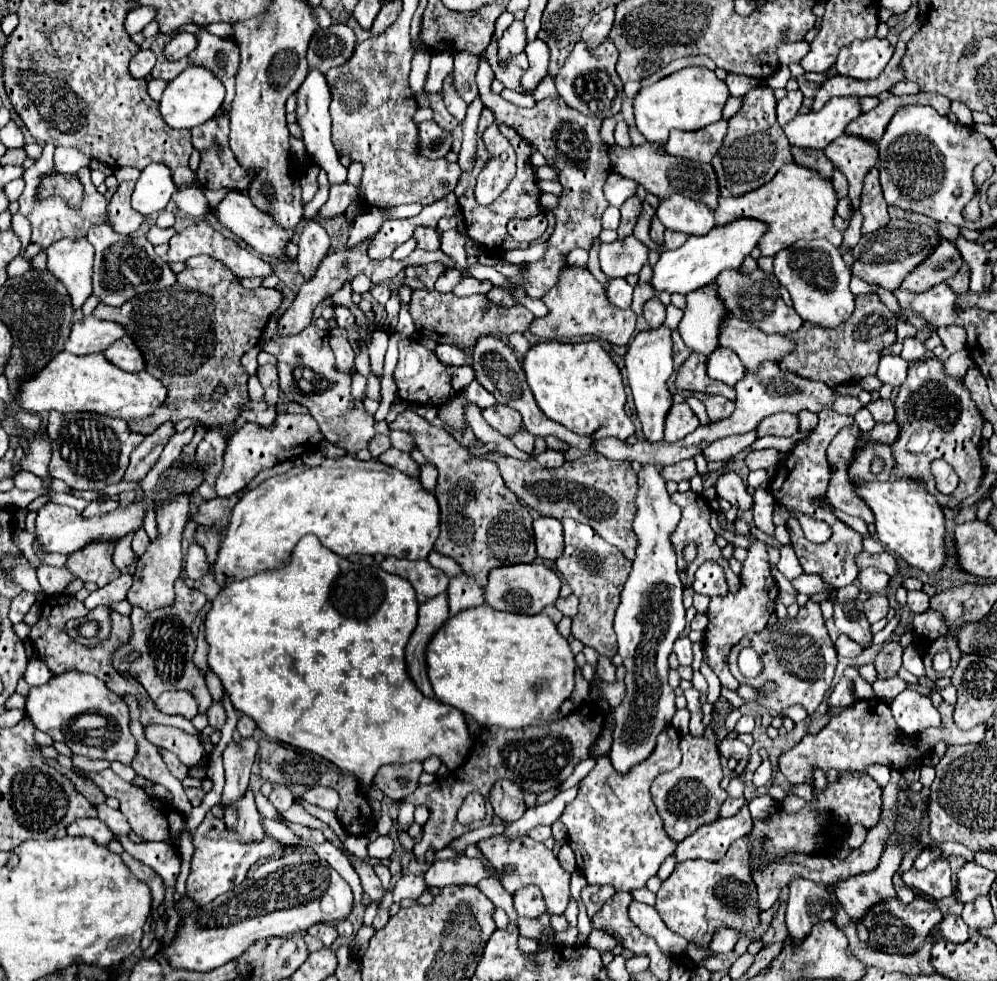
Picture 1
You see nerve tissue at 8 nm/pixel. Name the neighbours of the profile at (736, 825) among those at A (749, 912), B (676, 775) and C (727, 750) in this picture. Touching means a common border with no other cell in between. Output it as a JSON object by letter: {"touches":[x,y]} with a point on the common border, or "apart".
{"A":{"touches":[708,859]},"B":{"touches":[697,830]},"C":"apart"}

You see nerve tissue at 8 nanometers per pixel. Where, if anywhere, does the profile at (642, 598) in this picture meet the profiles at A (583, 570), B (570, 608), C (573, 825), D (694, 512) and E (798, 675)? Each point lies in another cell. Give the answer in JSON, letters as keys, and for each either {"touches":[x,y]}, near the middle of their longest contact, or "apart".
{"A":{"touches":[617,606]},"B":"apart","C":{"touches":[641,762]},"D":{"touches":[677,524]},"E":"apart"}

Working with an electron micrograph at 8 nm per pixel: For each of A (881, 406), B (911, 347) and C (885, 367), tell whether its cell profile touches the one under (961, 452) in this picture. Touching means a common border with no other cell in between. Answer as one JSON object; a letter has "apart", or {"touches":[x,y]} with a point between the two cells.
{"A":{"touches":[894,411]},"B":{"touches":[919,360]},"C":{"touches":[906,375]}}

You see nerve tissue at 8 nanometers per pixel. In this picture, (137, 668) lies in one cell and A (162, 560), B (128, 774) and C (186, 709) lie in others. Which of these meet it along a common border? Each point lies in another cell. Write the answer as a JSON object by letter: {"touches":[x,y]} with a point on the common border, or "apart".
{"A":{"touches":[160,607]},"B":"apart","C":{"touches":[185,691]}}

